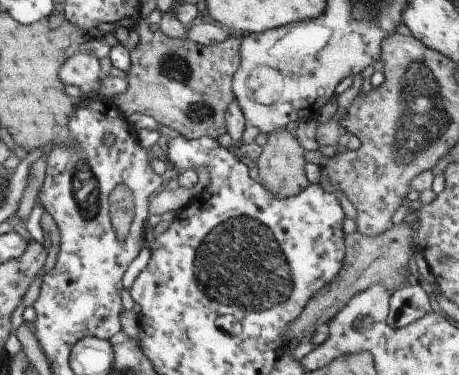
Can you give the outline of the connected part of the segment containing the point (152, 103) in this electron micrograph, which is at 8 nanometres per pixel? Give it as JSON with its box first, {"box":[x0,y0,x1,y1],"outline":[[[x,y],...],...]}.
{"box":[110,18,242,139],"outline":[[[139,18],[133,30],[138,34],[138,43],[129,51],[130,67],[127,72],[127,88],[110,98],[117,110],[127,118],[130,114],[139,113],[153,118],[156,124],[169,126],[181,136],[189,139],[209,137],[217,139],[226,132],[225,111],[232,96],[232,76],[239,66],[238,48],[242,37],[227,37],[220,43],[211,40],[207,46],[195,44],[189,39],[172,39],[160,30],[151,32],[144,19]]]}

